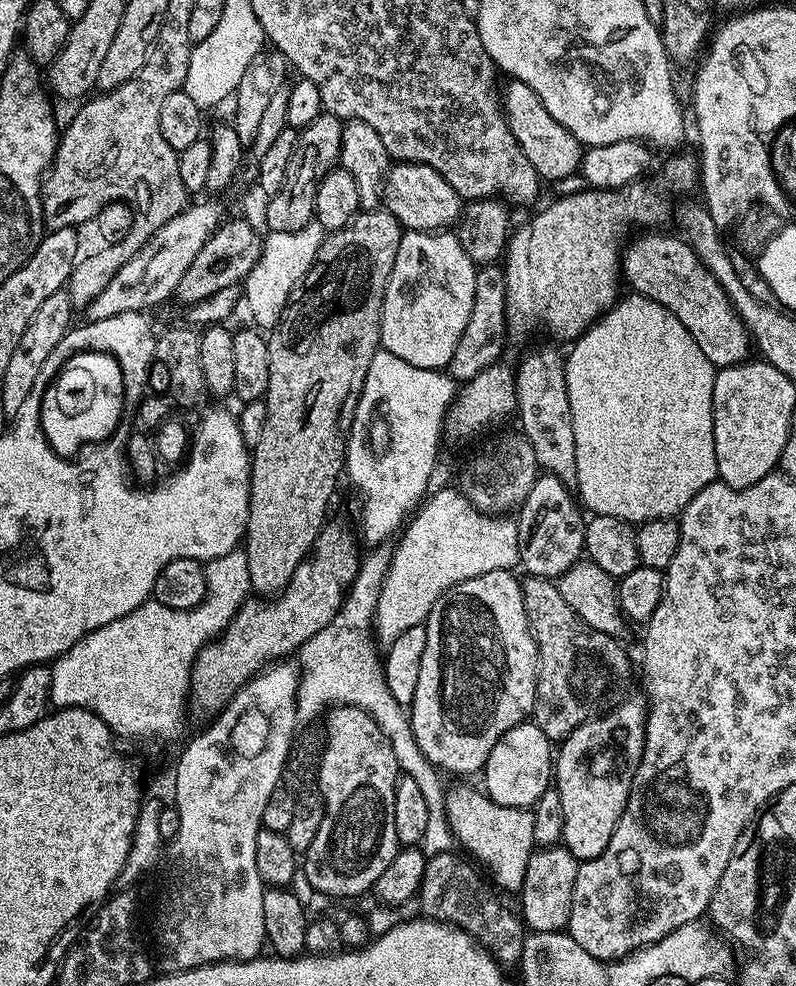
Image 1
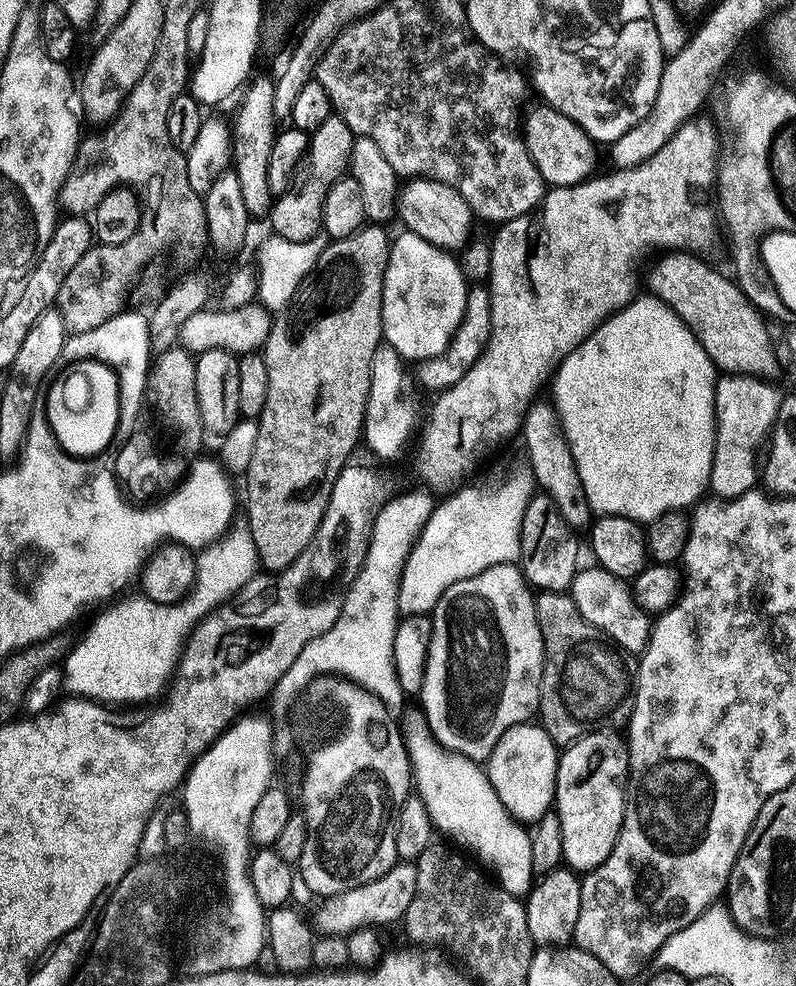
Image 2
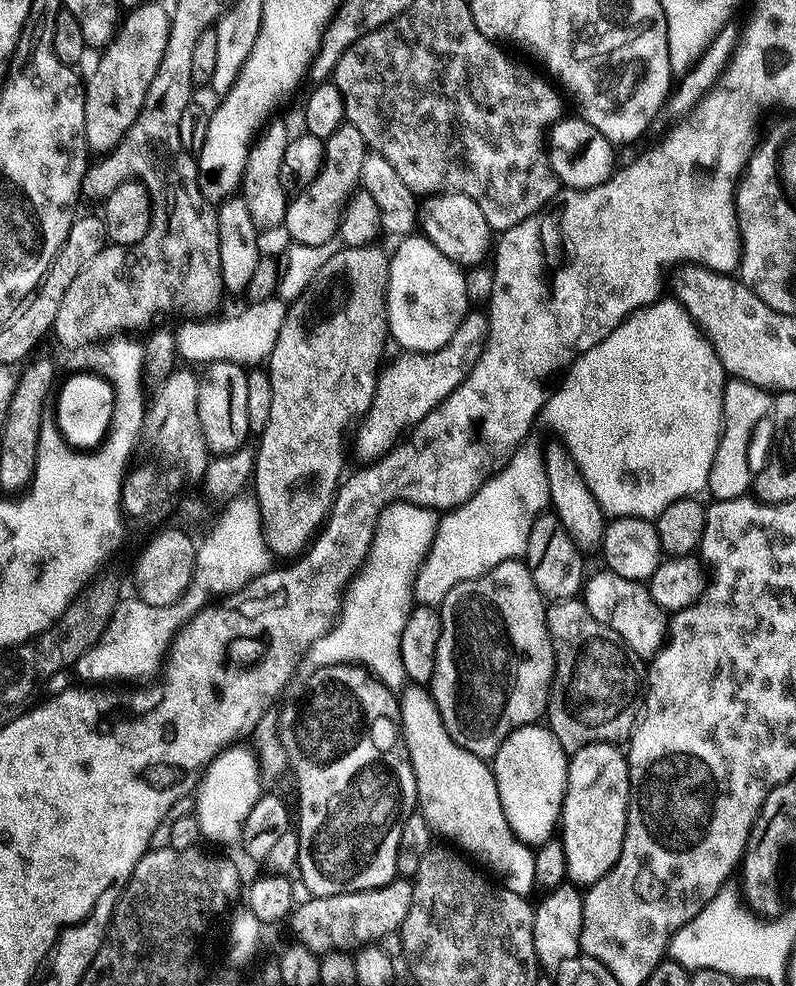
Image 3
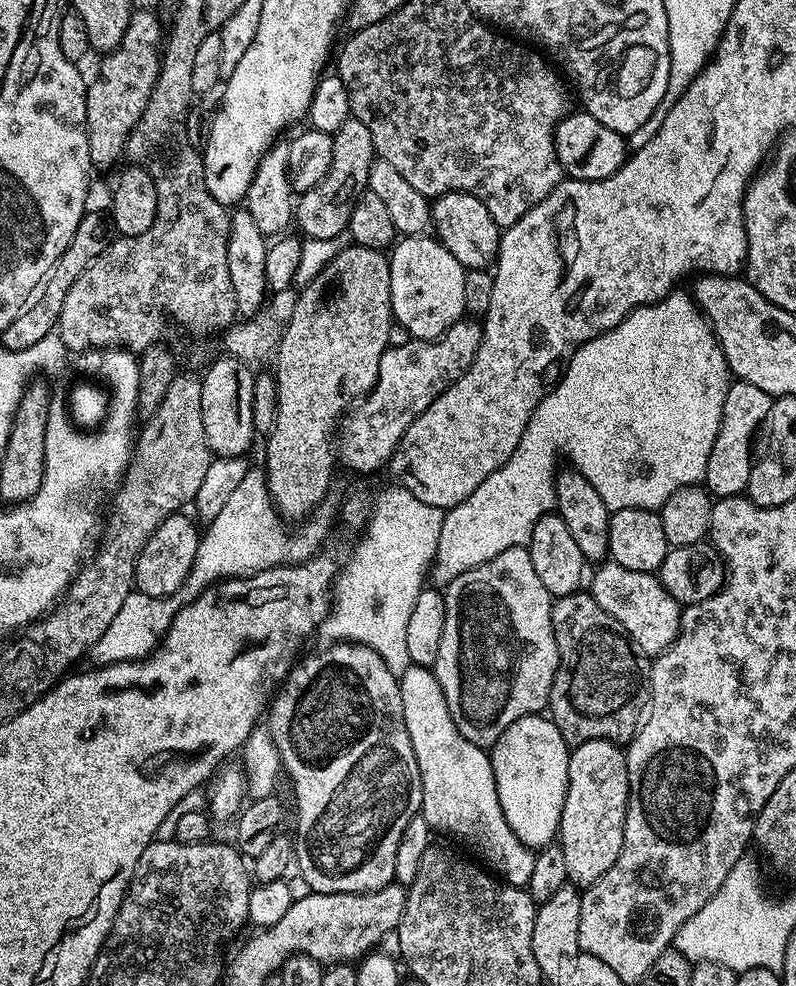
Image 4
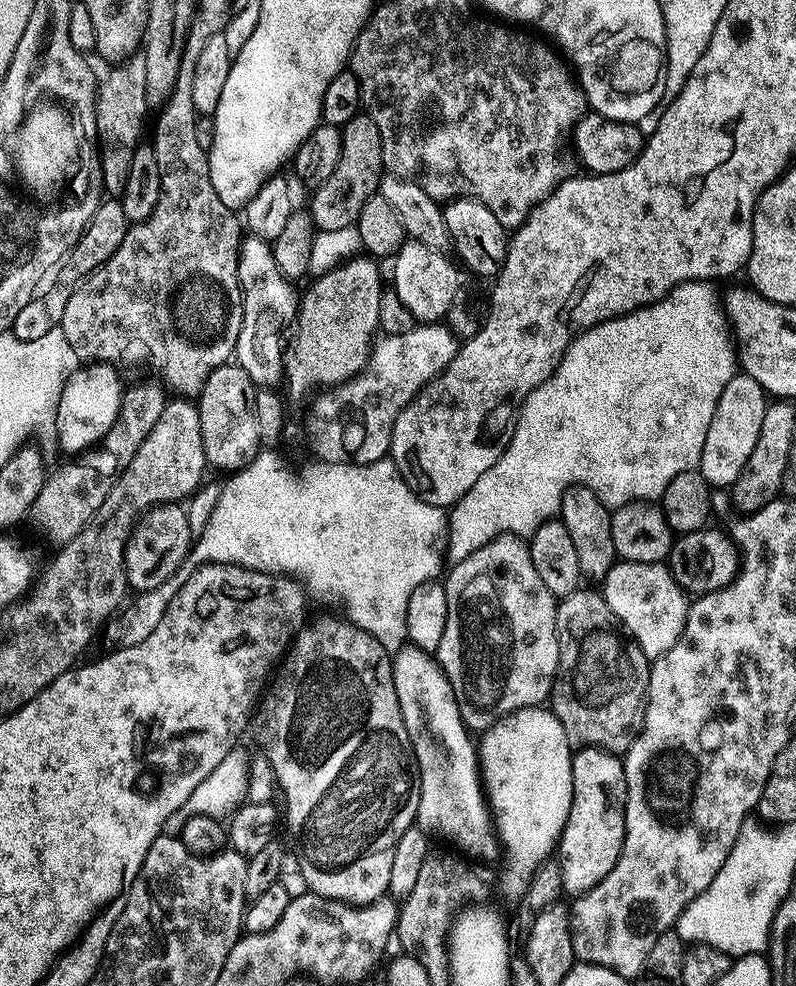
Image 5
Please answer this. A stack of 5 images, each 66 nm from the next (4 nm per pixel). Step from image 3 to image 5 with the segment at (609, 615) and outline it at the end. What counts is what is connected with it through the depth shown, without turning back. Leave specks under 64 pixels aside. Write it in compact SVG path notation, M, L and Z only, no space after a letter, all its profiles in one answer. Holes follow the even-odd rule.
M629 560L613 564L602 581L604 601L614 610L617 620L628 635L635 638L638 646L654 661L678 638L688 617L689 597L674 577L667 563L639 564Z

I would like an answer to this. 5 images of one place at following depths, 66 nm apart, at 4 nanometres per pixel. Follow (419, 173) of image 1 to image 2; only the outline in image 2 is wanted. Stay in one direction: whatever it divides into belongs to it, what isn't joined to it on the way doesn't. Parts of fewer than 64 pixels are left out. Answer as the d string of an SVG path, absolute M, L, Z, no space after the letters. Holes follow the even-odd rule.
M412 178L405 184L408 185L399 189L396 198L398 220L404 223L403 227L445 250L463 249L470 240L468 230L472 226L474 213L462 194L458 194L456 188L431 178Z

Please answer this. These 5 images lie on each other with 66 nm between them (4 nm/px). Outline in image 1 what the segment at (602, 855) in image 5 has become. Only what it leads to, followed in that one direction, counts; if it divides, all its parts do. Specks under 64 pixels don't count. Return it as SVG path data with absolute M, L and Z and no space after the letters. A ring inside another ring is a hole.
M624 700L605 716L600 715L593 715L577 724L559 741L558 751L554 756L554 791L562 814L562 844L580 862L592 860L608 844L610 834L620 817L620 809L624 807L624 800L628 797L626 781L630 776L630 765L639 757L640 749L644 746L646 708L641 701L639 704L636 700Z

